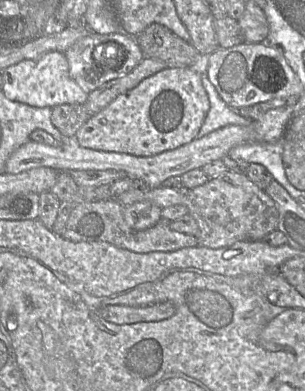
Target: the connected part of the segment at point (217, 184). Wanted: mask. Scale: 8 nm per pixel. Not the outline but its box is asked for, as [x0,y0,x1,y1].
[185,171,279,249]

